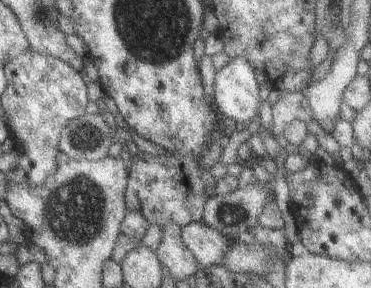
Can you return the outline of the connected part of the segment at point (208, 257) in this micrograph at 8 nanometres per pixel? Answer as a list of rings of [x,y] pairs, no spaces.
[[[190,222],[180,228],[180,241],[190,251],[200,268],[219,265],[231,241],[220,232],[200,222]]]

